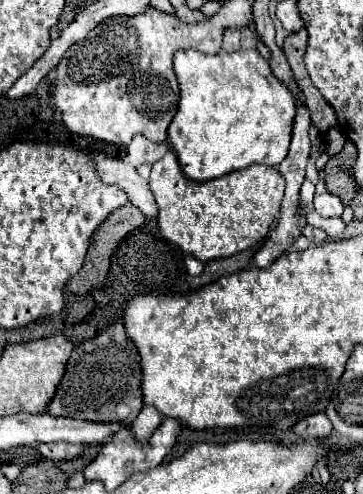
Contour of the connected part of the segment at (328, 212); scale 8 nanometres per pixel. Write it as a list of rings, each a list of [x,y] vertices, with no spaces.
[[[323,193],[323,195],[317,195],[315,197],[315,211],[321,215],[321,217],[339,217],[343,213],[343,203],[337,195],[331,195],[331,193]]]

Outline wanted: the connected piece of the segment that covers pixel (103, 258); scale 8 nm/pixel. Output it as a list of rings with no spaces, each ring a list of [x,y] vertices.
[[[125,205],[125,207],[117,209],[117,211],[113,211],[113,213],[99,225],[99,229],[95,231],[95,235],[91,237],[91,245],[89,245],[89,251],[87,251],[87,255],[85,255],[83,267],[81,267],[81,271],[79,271],[77,275],[73,275],[73,277],[67,281],[65,291],[73,293],[73,295],[85,295],[89,289],[101,287],[101,285],[105,283],[105,277],[107,277],[107,271],[109,271],[109,265],[111,265],[113,249],[117,247],[117,243],[119,243],[129,231],[141,227],[143,221],[145,221],[145,215],[143,215],[139,209],[135,209],[133,205]]]

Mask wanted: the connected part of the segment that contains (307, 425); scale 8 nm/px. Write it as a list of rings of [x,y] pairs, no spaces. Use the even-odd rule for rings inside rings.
[[[315,413],[305,417],[293,427],[293,433],[301,439],[327,439],[331,435],[331,421],[325,413]]]

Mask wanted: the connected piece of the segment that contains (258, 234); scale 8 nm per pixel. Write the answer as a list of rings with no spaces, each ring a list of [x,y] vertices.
[[[167,151],[167,155],[151,167],[149,185],[159,207],[157,223],[161,235],[203,263],[231,257],[261,243],[279,215],[285,191],[279,171],[257,163],[207,183],[193,183],[181,175],[173,151]]]

